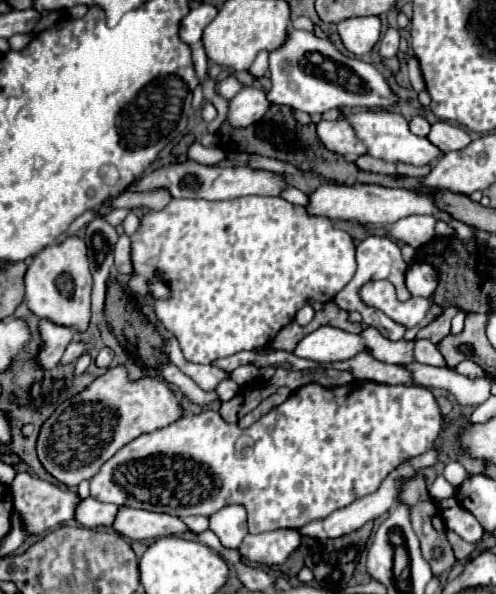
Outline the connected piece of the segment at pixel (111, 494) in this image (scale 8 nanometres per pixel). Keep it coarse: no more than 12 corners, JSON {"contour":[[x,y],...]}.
{"contour":[[311,381],[203,411],[91,479],[103,503],[299,529],[433,445],[421,385]]}

